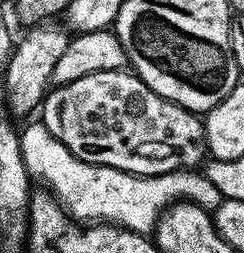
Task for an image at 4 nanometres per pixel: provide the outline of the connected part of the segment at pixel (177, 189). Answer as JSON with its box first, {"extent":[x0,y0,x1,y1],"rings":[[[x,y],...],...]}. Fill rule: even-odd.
{"extent":[20,121,223,233],"rings":[[[41,121],[30,122],[34,123],[28,124],[26,128],[23,126],[20,131],[24,165],[27,167],[27,172],[37,182],[38,179],[42,182],[39,184],[49,188],[54,198],[62,204],[62,208],[75,220],[113,223],[120,227],[127,227],[129,231],[150,233],[158,226],[158,218],[162,212],[176,203],[195,203],[198,207],[203,207],[211,213],[217,211],[218,206],[222,204],[223,197],[220,189],[216,189],[216,185],[212,185],[212,181],[208,181],[208,177],[201,170],[187,169],[163,175],[133,175],[120,169],[92,165],[88,161],[80,161],[80,157],[73,155],[60,140],[52,137],[52,133],[48,133],[48,129]]]}

